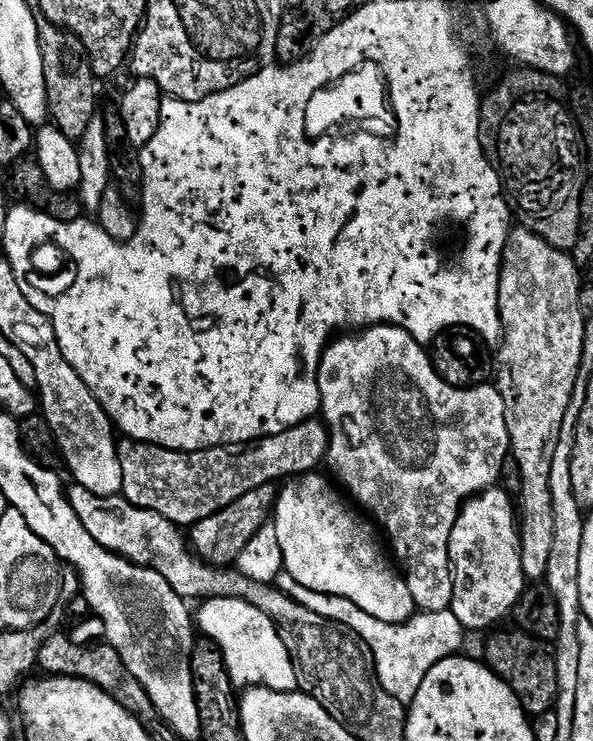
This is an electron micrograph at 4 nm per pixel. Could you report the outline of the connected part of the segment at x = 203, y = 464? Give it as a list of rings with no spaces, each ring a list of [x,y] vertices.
[[[313,418],[303,420],[298,426],[282,434],[263,436],[261,440],[239,450],[232,446],[225,446],[203,448],[197,452],[175,452],[169,448],[159,448],[156,444],[143,444],[141,440],[127,438],[121,439],[118,447],[124,487],[122,496],[134,507],[150,510],[154,514],[162,514],[162,518],[166,518],[172,524],[191,526],[202,522],[202,518],[210,518],[210,514],[218,514],[218,510],[226,510],[230,502],[238,502],[242,494],[250,494],[250,490],[258,490],[258,486],[284,482],[291,477],[317,471],[325,463],[328,454],[328,433],[325,425],[319,419]]]

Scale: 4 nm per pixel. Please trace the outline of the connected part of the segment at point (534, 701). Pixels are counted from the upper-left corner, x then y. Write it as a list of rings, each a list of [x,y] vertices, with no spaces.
[[[511,631],[491,633],[493,636],[484,644],[483,663],[499,680],[506,682],[506,686],[510,686],[514,698],[518,698],[522,710],[529,718],[553,711],[558,694],[558,670],[553,649],[545,641],[529,636],[526,632]]]

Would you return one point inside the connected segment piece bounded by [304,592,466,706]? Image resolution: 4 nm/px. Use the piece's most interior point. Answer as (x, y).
(401, 655)

